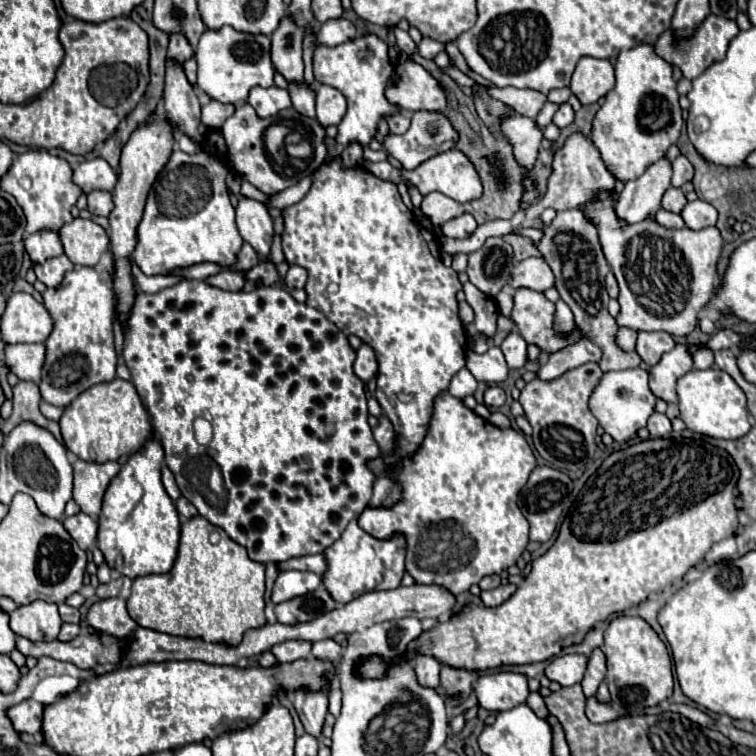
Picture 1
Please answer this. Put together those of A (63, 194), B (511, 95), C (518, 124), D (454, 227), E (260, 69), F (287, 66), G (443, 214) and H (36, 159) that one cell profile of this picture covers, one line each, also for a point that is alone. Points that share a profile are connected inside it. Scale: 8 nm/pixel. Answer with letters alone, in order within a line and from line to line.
A H
B
C
D
E
F
G

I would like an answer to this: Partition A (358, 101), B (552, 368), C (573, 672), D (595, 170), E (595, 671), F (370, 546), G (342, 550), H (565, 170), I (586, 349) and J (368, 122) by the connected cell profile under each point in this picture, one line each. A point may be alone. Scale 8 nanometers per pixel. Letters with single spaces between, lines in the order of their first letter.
A J
B I
C
D H
E
F G

